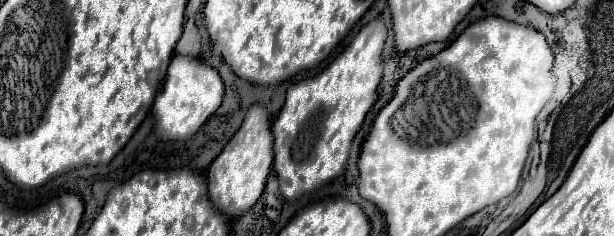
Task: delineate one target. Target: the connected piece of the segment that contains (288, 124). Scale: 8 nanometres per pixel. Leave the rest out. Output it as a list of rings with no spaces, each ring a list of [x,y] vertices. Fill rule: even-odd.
[[[374,19],[368,25],[360,29],[360,33],[354,37],[354,41],[348,45],[344,53],[340,53],[322,73],[318,73],[312,79],[298,81],[288,87],[286,101],[272,125],[274,135],[274,171],[278,175],[280,193],[284,199],[296,199],[304,193],[310,193],[318,189],[320,185],[340,177],[346,169],[346,161],[350,155],[350,145],[356,133],[362,127],[364,117],[376,103],[376,91],[382,79],[382,51],[386,43],[386,25],[382,19]]]

